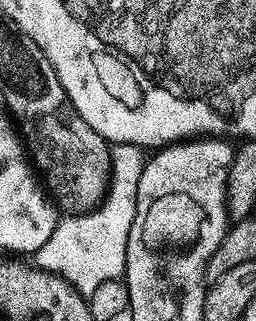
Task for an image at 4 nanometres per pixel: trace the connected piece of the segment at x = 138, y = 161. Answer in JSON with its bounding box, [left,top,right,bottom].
[35,143,147,297]

